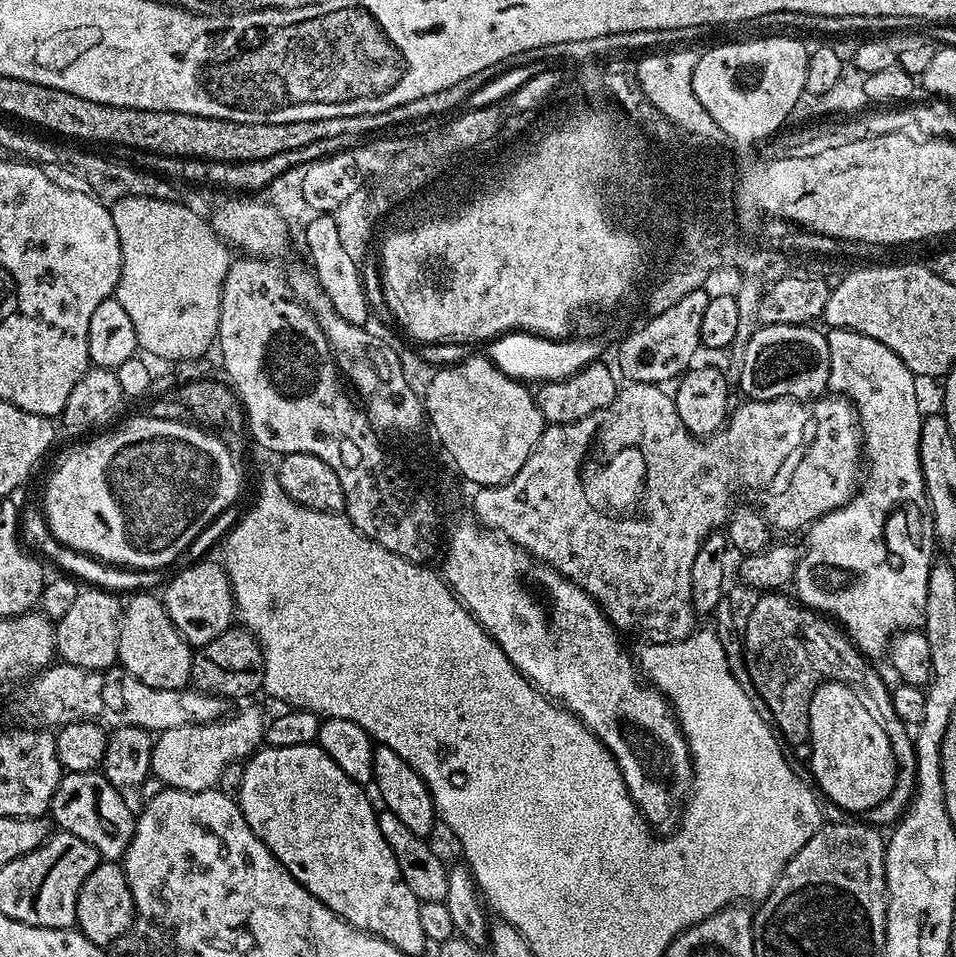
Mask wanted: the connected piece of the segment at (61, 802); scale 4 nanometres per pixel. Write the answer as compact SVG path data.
M103 771L95 772L64 772L58 782L58 790L54 790L54 798L50 809L50 819L57 829L61 832L69 832L78 838L82 838L82 842L90 842L90 846L94 846L98 850L98 854L105 861L120 862L123 861L125 854L128 852L130 842L134 838L134 830L136 829L137 813L132 812L130 805L124 801L125 793L114 787L106 777Z

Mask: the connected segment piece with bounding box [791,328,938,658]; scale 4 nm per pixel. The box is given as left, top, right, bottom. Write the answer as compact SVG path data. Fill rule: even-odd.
M838 328L829 331L827 338L828 349L830 350L830 378L828 379L828 386L835 395L844 397L845 400L849 400L855 407L856 418L860 425L862 437L862 456L866 461L866 468L868 464L868 477L865 480L863 477L858 491L841 508L836 508L834 511L825 514L825 516L818 517L818 519L813 520L808 525L806 529L808 537L804 540L804 552L802 548L802 555L797 559L796 569L792 575L791 587L793 589L796 588L796 592L794 591L795 599L808 608L815 608L816 611L831 616L843 628L845 634L854 641L860 652L863 652L869 658L877 658L876 656L883 657L887 653L888 646L892 643L892 638L897 632L916 630L923 625L924 611L926 610L926 590L928 589L930 570L934 563L932 547L937 547L938 544L936 531L932 525L932 513L928 510L926 486L922 478L922 470L920 469L920 425L922 423L922 411L920 412L920 396L916 393L918 380L917 377L913 376L912 371L908 369L906 362L902 362L902 358L898 358L898 354L894 354L894 350L882 346L882 342L878 342L866 334L850 332L847 328Z

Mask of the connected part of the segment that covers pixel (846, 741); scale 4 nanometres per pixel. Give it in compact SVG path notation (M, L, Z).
M833 680L818 685L809 714L811 779L814 784L816 779L815 787L845 813L863 814L878 806L896 785L896 762L889 733L857 689Z

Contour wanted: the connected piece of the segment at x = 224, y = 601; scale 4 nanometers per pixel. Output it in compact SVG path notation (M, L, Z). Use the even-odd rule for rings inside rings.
M200 560L189 568L184 568L162 591L162 603L172 625L182 634L182 638L193 649L214 642L234 624L234 601L232 587L223 563L212 560Z

